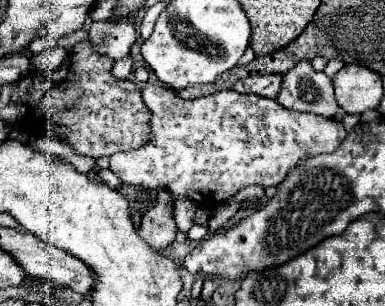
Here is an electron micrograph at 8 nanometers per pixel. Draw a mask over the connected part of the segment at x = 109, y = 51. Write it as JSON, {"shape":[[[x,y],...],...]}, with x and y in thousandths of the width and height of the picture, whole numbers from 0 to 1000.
{"shape":[[[314,59],[299,72],[242,72],[231,98],[231,124],[242,131],[242,157],[268,183],[304,196],[335,183],[340,150],[351,144],[351,78],[345,59]]]}

